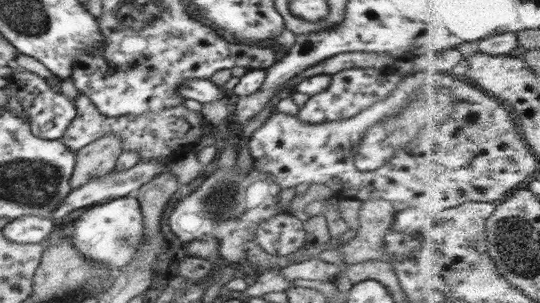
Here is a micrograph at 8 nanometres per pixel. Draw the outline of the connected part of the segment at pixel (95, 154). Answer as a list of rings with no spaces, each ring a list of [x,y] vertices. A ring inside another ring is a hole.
[[[106,135],[75,151],[75,167],[71,187],[80,188],[89,180],[107,175],[114,170],[118,157],[124,151],[119,136]]]

